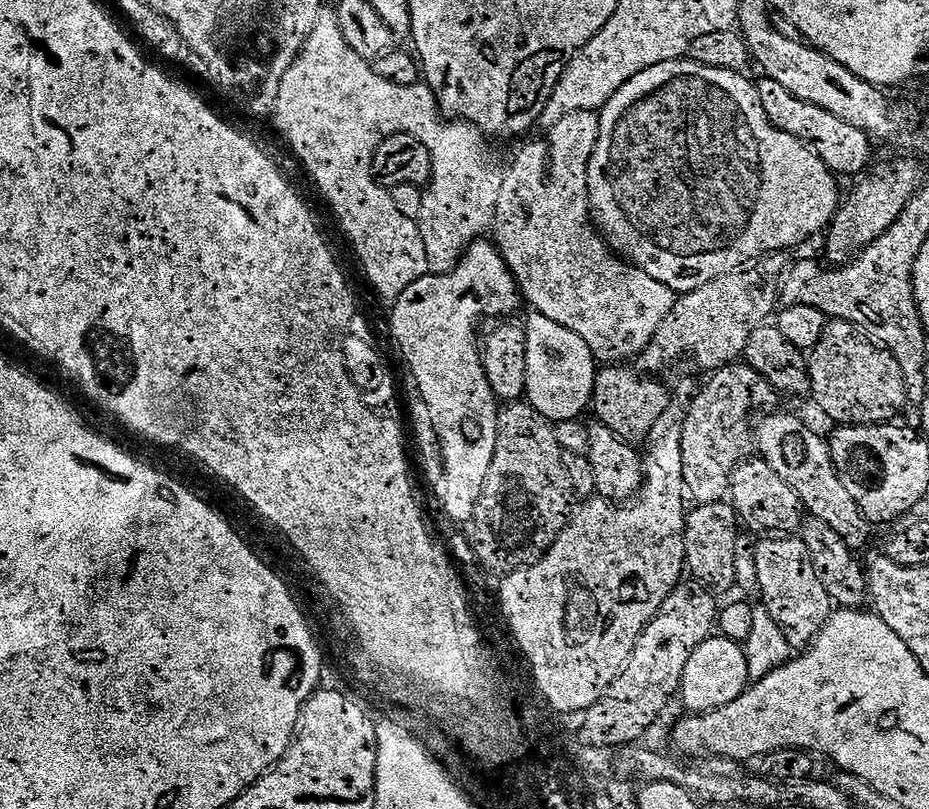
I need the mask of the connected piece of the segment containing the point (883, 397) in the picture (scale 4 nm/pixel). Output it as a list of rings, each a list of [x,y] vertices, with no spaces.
[[[836,320],[829,323],[818,346],[811,349],[807,357],[811,395],[816,396],[821,410],[830,419],[848,426],[895,421],[896,415],[908,404],[908,384],[903,368],[893,360],[891,351],[884,350],[883,343],[875,344],[867,334],[859,324]]]

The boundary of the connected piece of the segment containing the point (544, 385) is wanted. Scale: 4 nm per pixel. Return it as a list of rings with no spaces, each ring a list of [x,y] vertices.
[[[537,312],[524,324],[527,336],[527,384],[525,397],[545,419],[553,423],[579,419],[591,405],[598,364],[583,338]]]

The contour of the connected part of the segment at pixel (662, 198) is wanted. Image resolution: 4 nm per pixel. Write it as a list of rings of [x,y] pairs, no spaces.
[[[691,58],[650,66],[650,70],[642,70],[642,74],[630,78],[630,82],[622,86],[622,90],[618,90],[608,99],[600,116],[600,137],[588,167],[588,178],[591,211],[598,221],[601,233],[612,232],[612,192],[616,192],[616,200],[624,200],[624,208],[628,208],[632,216],[640,216],[644,224],[652,224],[652,228],[660,232],[660,248],[636,248],[636,240],[616,240],[616,244],[624,244],[628,252],[636,252],[640,260],[644,260],[644,256],[652,256],[652,260],[656,260],[656,264],[664,268],[664,283],[677,294],[698,290],[698,286],[706,286],[706,282],[714,282],[714,278],[722,278],[722,274],[730,274],[762,256],[783,253],[788,250],[784,248],[792,248],[795,244],[818,235],[820,231],[821,235],[831,225],[842,204],[840,188],[836,185],[838,180],[833,171],[827,167],[819,153],[809,147],[803,139],[773,123],[765,97],[751,84],[747,75],[738,78],[738,72],[731,72],[729,68],[706,66]]]

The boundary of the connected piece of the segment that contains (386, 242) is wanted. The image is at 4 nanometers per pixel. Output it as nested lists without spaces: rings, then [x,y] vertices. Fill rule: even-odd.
[[[321,14],[300,56],[282,78],[276,98],[280,103],[280,111],[274,115],[277,130],[288,139],[297,158],[316,179],[321,194],[332,203],[349,242],[356,247],[356,256],[373,290],[387,302],[395,302],[406,286],[414,286],[418,278],[429,275],[430,269],[436,274],[453,272],[467,248],[497,223],[496,211],[505,169],[500,168],[495,150],[488,145],[491,144],[489,137],[478,125],[467,120],[445,118],[435,89],[424,87],[423,83],[398,86],[382,78],[365,57],[349,46],[340,29],[340,19],[334,14]],[[399,132],[409,132],[425,140],[436,163],[426,188],[428,193],[420,204],[420,228],[396,205],[395,198],[388,193],[391,191],[376,179],[373,171],[376,151]]]

